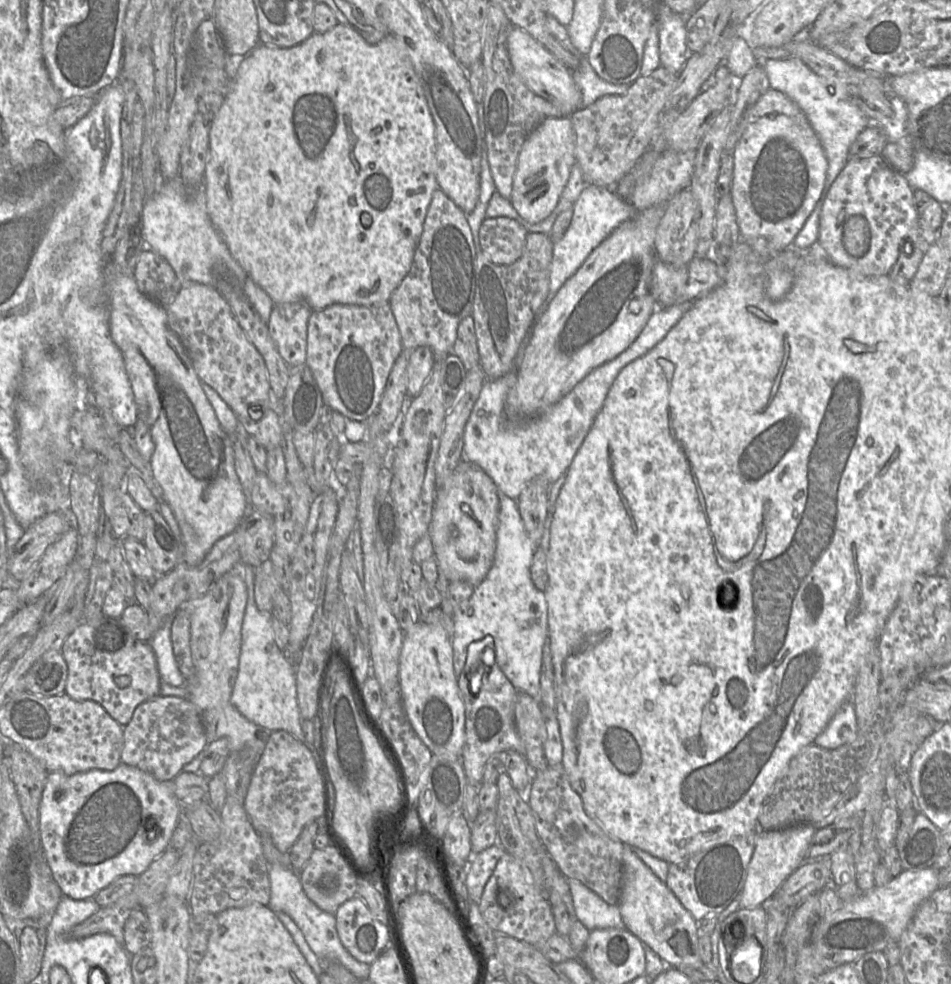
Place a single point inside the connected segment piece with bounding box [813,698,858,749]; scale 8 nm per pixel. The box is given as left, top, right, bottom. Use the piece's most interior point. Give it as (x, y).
(842, 728)

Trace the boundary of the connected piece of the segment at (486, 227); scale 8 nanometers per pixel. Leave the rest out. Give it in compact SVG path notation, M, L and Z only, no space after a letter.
M508 217L485 218L479 229L483 253L493 263L509 265L521 255L528 230Z

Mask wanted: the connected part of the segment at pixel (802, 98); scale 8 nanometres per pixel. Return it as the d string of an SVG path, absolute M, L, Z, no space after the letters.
M795 56L785 59L768 58L762 65L770 88L781 91L798 105L820 139L828 161L825 185L821 194L824 197L848 162L852 143L860 132L870 125L871 120L849 100L836 98L826 80L814 73L800 58Z

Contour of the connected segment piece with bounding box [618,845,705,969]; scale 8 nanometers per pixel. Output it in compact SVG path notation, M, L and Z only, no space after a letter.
M624 845L622 887L618 902L625 929L647 944L668 967L701 968L696 920L652 870Z

